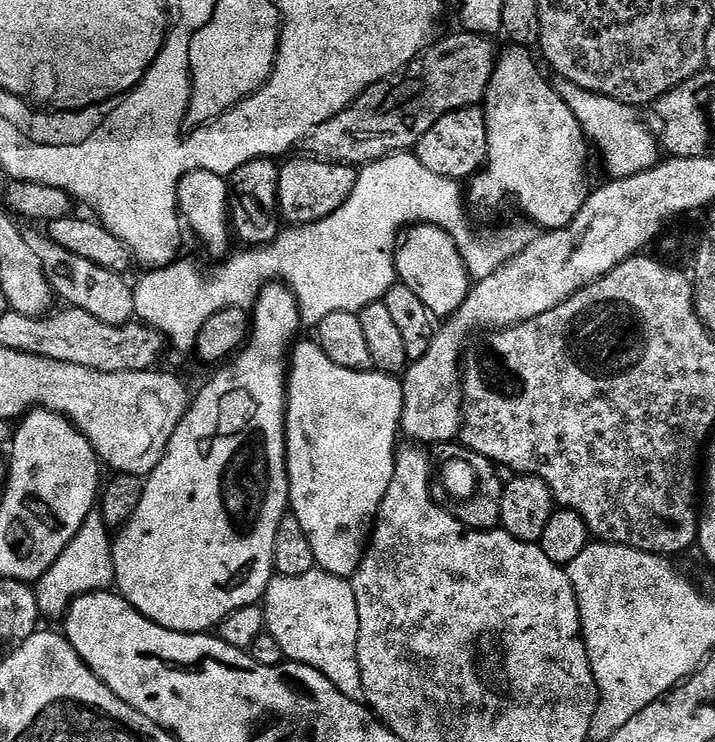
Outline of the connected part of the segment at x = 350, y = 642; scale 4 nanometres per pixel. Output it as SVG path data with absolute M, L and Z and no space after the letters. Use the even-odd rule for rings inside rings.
M313 570L301 576L273 575L264 592L262 601L264 622L267 635L282 646L285 661L305 664L318 674L330 678L342 694L351 700L363 701L362 670L358 666L358 602L354 602L354 590L345 577L335 576L329 572Z

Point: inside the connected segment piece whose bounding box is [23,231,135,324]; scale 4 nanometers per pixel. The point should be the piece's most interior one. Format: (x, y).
(105, 294)

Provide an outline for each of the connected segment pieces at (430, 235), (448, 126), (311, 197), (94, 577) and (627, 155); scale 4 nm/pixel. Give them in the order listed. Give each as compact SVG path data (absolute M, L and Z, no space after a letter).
M413 224L403 233L396 249L396 275L436 318L453 316L468 297L470 277L460 247L446 230L433 224Z
M483 107L454 110L438 118L438 122L434 122L434 126L430 126L426 134L422 134L414 153L417 160L433 174L457 182L471 181L488 163L488 135Z
M307 158L308 160L288 160L279 165L280 177L278 178L278 205L279 215L285 225L313 224L322 218L330 218L344 202L350 198L355 188L357 169L351 164L331 164L325 160Z
M93 510L86 518L82 530L78 530L76 537L66 546L66 550L62 550L58 562L54 562L54 566L50 566L50 570L42 574L40 580L35 581L34 589L41 617L63 617L79 596L103 592L113 587L116 571L112 561L113 541L110 536L108 540L108 535L110 529L105 524L102 514Z
M557 79L556 93L566 102L584 131L584 139L593 149L600 151L604 168L609 177L621 180L634 174L650 170L661 159L662 148L652 137L652 132L636 117L637 109L631 104L623 104L614 98L599 96L593 92L574 86L569 80Z

